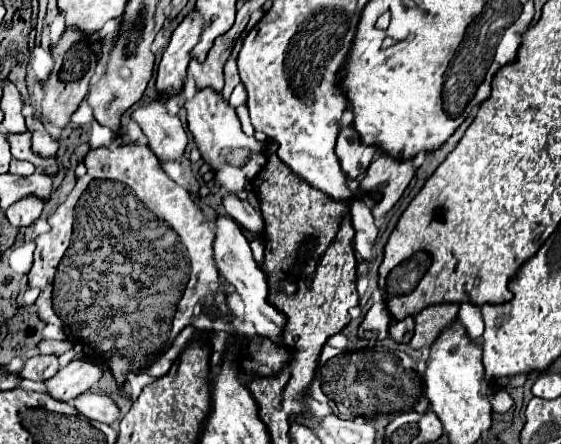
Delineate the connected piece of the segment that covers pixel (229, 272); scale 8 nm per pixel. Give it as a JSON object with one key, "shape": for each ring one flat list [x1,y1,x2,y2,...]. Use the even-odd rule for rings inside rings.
{"shape":[[216,216,214,258,216,258,216,266,218,266,220,276,224,276,224,280,234,288,234,292,240,294,240,298,244,302,244,310,246,310,246,320,256,326,256,332,260,336,266,336,270,340,280,340,286,318,284,318,282,312,278,312,274,306,268,304,268,300,266,300,266,296,268,296,266,276,258,268,258,264,256,264,256,260,252,256,250,244,248,244,246,236,242,234,242,228,228,216]]}

